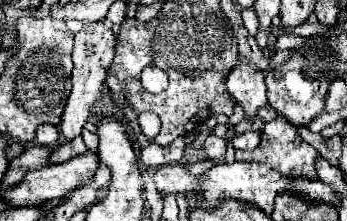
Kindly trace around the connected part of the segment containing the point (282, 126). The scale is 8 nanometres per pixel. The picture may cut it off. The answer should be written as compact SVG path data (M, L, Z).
M279 116L271 122L265 124L263 132L261 132L261 142L253 152L243 152L237 150L237 160L245 160L245 162L259 162L259 164L267 164L269 168L277 170L281 176L311 176L315 178L315 156L319 156L319 152L309 146L297 132L297 128L291 128L291 124L287 124L285 120L279 120Z

